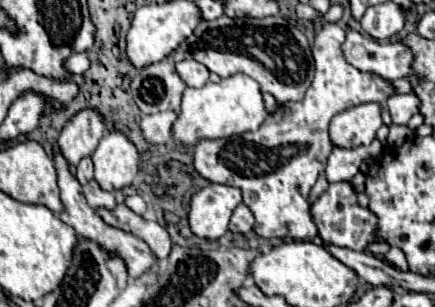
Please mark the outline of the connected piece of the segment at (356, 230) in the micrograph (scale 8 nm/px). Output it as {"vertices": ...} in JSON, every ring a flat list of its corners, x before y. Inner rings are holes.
{"vertices":[[331,183,329,189,315,203,311,203,311,217,319,229,319,237,337,247,367,251,371,243,383,243,383,239,377,235,379,227,375,213,369,207,361,207,357,203,357,191,351,183]]}

